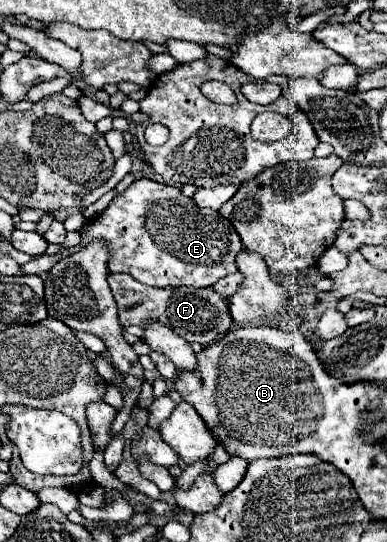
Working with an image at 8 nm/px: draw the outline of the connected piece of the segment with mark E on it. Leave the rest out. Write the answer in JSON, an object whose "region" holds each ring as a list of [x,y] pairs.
{"region":[[[139,179],[133,181],[123,195],[117,195],[107,209],[103,209],[91,227],[83,233],[81,245],[67,249],[63,255],[41,255],[25,265],[21,265],[21,273],[47,273],[59,259],[71,255],[73,251],[79,251],[85,243],[91,243],[95,239],[105,239],[109,243],[111,259],[109,259],[109,271],[111,273],[129,273],[137,281],[149,285],[149,287],[177,287],[177,285],[193,285],[193,287],[211,287],[217,283],[217,279],[223,279],[225,275],[231,275],[237,271],[237,255],[243,249],[243,243],[235,231],[235,227],[215,209],[201,209],[193,203],[193,199],[185,197],[179,187],[155,183],[151,179]]]}

